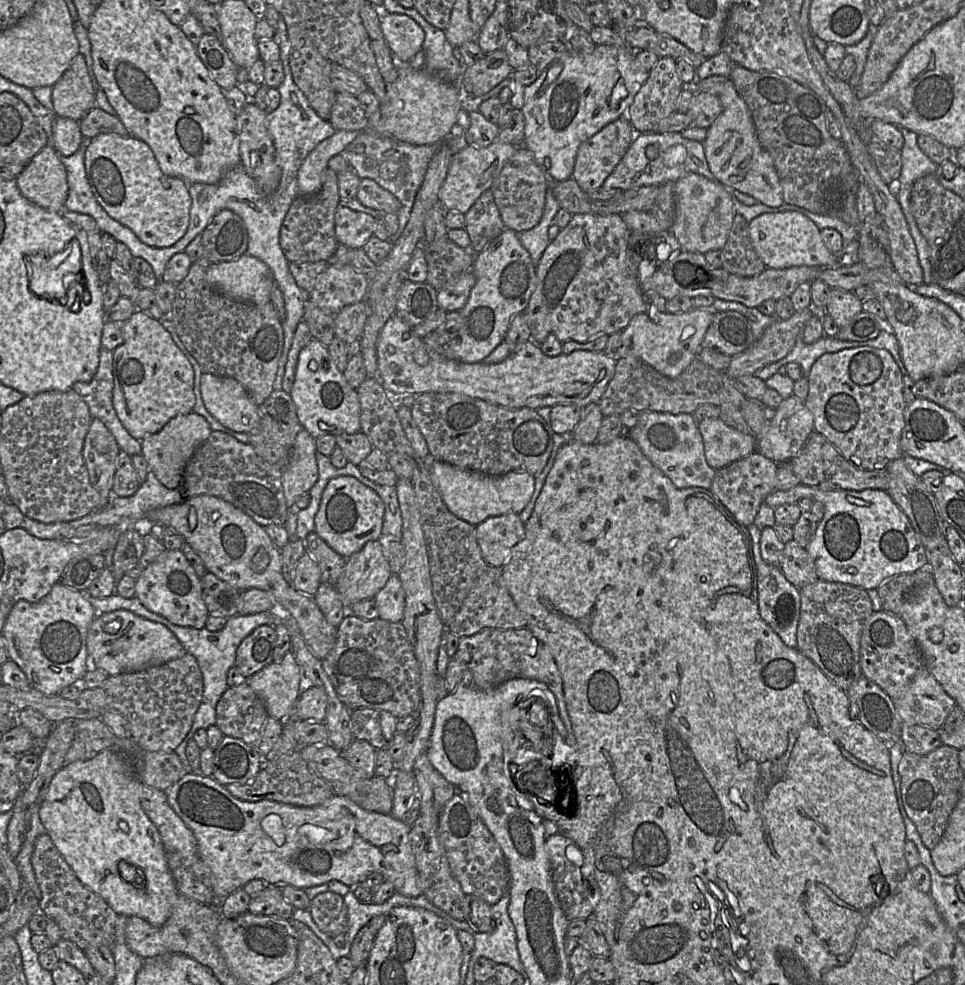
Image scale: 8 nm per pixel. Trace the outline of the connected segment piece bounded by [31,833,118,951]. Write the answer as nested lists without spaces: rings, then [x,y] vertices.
[[[47,833],[37,837],[31,863],[41,890],[40,912],[58,924],[62,939],[73,942],[82,951],[97,945],[111,949],[115,942],[118,914],[79,881]]]

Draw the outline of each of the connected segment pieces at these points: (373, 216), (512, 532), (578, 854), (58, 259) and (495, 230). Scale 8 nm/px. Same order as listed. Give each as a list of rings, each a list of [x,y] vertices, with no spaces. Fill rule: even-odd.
[[[357,198],[340,200],[335,212],[335,235],[349,249],[363,248],[383,213],[364,206]]]
[[[517,513],[492,516],[475,526],[475,536],[485,562],[502,568],[512,548],[525,537],[525,524]]]
[[[560,833],[548,836],[545,845],[550,861],[555,894],[567,919],[570,921],[593,917],[600,895],[600,888],[593,869],[584,862],[581,848],[572,839]]]
[[[71,240],[62,252],[52,257],[34,255],[32,261],[33,264],[27,265],[30,292],[64,306],[71,282],[81,281],[79,241]]]
[[[491,189],[485,190],[464,215],[465,230],[471,240],[471,249],[474,253],[481,252],[506,228]]]

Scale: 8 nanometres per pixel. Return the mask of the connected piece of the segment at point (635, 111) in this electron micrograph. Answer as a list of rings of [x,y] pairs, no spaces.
[[[660,57],[627,109],[626,117],[635,132],[657,132],[658,123],[676,111],[676,101],[683,87],[675,59]]]

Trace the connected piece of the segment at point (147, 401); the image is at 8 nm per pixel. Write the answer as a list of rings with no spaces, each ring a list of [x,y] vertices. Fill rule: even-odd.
[[[136,310],[122,324],[122,332],[123,343],[113,351],[113,406],[128,433],[142,441],[177,415],[193,411],[195,374],[171,334],[144,311]]]

